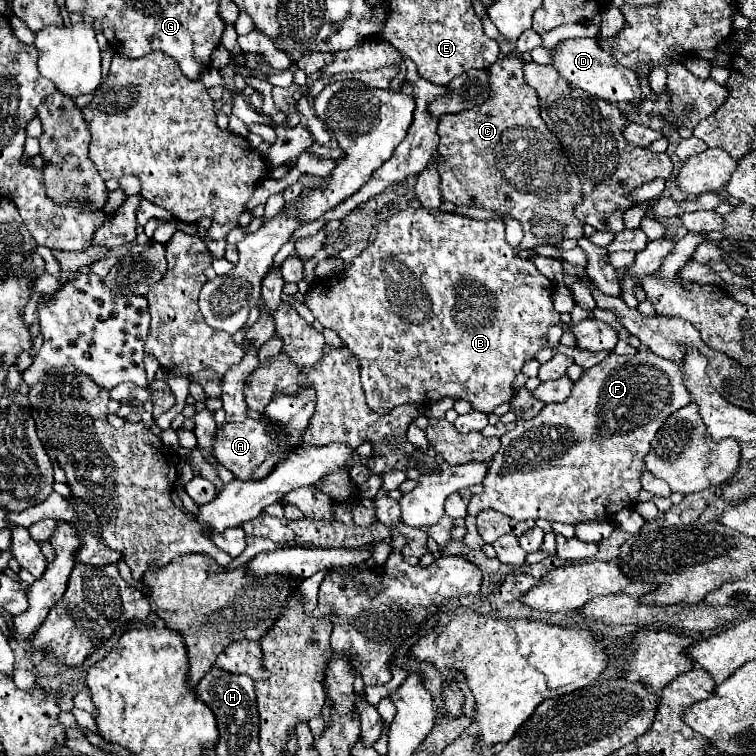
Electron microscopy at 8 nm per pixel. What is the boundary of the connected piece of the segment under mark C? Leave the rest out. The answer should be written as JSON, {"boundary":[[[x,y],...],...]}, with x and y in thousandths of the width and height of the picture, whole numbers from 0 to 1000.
{"boundary":[[[705,38],[689,44],[684,67],[649,89],[649,131],[620,147],[583,152],[581,160],[581,202],[591,210],[586,226],[581,226],[586,266],[597,266],[604,274],[626,271],[657,284],[679,284],[692,300],[689,329],[710,324],[734,327],[745,316],[771,313],[771,292],[758,282],[771,266],[766,234],[753,218],[739,184],[716,157],[713,131],[697,115],[689,97],[687,73],[700,83],[704,75],[694,67],[705,67],[708,62],[716,62],[716,49]]]}

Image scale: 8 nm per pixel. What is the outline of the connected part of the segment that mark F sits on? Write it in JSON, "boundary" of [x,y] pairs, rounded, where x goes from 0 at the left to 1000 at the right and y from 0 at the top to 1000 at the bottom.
{"boundary":[[[843,464],[840,470],[806,470],[803,475],[798,475],[795,480],[790,480],[787,485],[771,491],[771,499],[761,507],[750,533],[729,533],[729,538],[718,538],[716,546],[708,552],[708,554],[700,554],[700,557],[684,557],[684,565],[673,573],[668,573],[663,578],[663,594],[657,597],[657,602],[647,610],[647,620],[644,620],[644,628],[639,634],[639,649],[634,655],[626,655],[620,668],[618,668],[618,681],[628,684],[634,681],[634,676],[649,671],[649,673],[657,673],[663,679],[668,679],[671,684],[679,684],[684,689],[694,689],[694,687],[724,687],[724,689],[742,689],[742,692],[771,692],[771,689],[792,689],[792,692],[800,692],[800,689],[808,689],[808,684],[827,673],[827,671],[840,671],[845,665],[843,655],[845,649],[851,647],[848,644],[848,628],[851,628],[851,620],[853,620],[853,612],[851,612],[851,604],[858,599],[861,594],[861,581],[866,578],[869,567],[877,562],[877,557],[898,544],[901,538],[911,536],[914,533],[914,522],[909,522],[909,512],[903,512],[903,496],[898,496],[898,485],[890,480],[890,478],[882,478],[861,464]]]}

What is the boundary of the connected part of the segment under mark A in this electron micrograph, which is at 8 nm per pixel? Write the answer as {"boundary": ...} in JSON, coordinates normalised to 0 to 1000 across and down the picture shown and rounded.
{"boundary":[[[327,552],[319,560],[298,560],[290,562],[282,581],[282,604],[287,612],[292,612],[298,620],[303,620],[313,634],[348,634],[358,618],[364,618],[364,607],[369,607],[369,597],[364,597],[364,586],[353,581],[353,560],[348,560],[348,552],[343,557]]]}

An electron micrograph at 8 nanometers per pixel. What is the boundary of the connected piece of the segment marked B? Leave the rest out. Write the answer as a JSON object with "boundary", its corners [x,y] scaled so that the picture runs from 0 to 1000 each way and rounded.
{"boundary":[[[538,274],[517,287],[507,290],[499,300],[499,313],[496,319],[472,337],[464,351],[451,358],[448,364],[433,366],[433,369],[419,369],[411,385],[403,390],[403,403],[414,411],[417,422],[433,433],[440,435],[456,454],[464,459],[464,464],[472,470],[478,478],[478,504],[480,515],[485,522],[485,536],[493,544],[501,544],[504,549],[512,549],[525,536],[536,533],[570,533],[586,528],[586,525],[604,525],[604,528],[618,528],[631,544],[639,546],[652,546],[652,541],[679,525],[679,501],[687,496],[689,485],[708,472],[710,464],[724,459],[724,435],[731,427],[739,427],[739,414],[731,409],[731,390],[734,377],[713,361],[708,348],[689,343],[681,337],[679,327],[668,316],[668,295],[663,290],[647,290],[647,292],[631,292],[623,287],[612,287],[604,282],[586,282],[581,276],[562,276],[562,274]]]}

